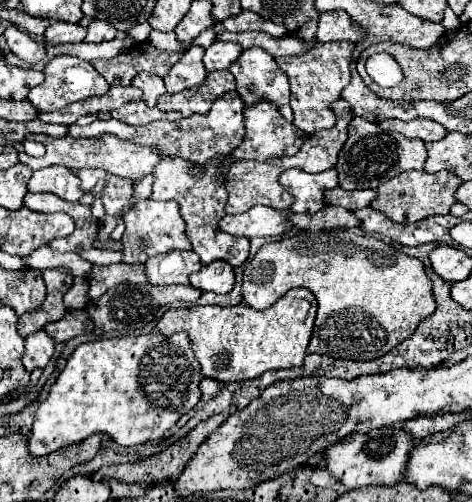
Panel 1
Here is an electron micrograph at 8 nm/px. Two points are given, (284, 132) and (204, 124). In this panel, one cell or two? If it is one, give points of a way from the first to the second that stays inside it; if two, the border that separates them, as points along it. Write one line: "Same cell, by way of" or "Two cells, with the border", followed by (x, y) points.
Two cells, with the border (231, 156), (232, 151), (241, 143), (241, 140), (244, 138), (245, 135), (245, 127), (243, 124), (243, 114), (245, 108)

